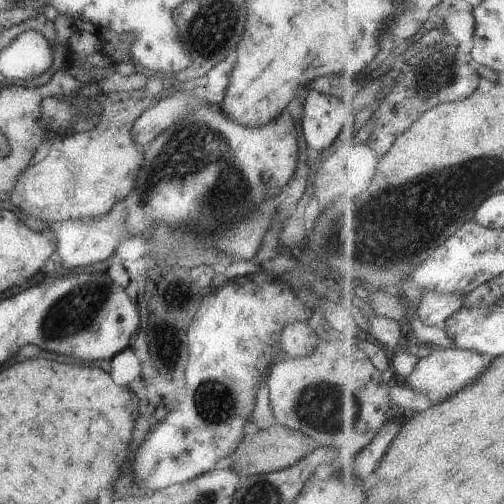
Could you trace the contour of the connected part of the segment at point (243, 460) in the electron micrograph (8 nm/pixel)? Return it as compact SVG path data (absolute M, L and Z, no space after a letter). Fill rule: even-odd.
M276 422L266 427L263 431L258 430L256 432L252 429L235 450L234 454L238 452L238 458L232 462L231 467L240 475L240 478L269 473L270 471L279 471L286 467L291 467L319 446L307 434L289 429L287 426Z

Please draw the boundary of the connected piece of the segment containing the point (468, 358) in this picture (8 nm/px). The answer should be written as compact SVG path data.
M458 346L454 348L434 348L432 353L421 359L416 370L407 376L407 382L420 392L426 393L438 403L453 397L463 388L473 385L479 378L495 364L496 358L490 360L485 353L463 349Z

